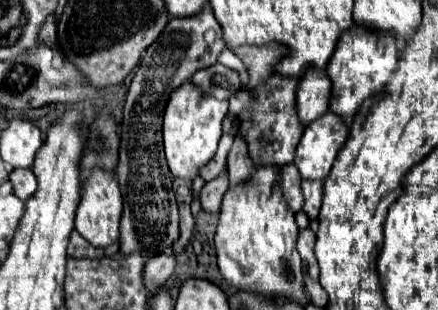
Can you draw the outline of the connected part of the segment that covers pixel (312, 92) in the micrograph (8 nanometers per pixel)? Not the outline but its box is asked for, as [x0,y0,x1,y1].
[297,67,331,125]

